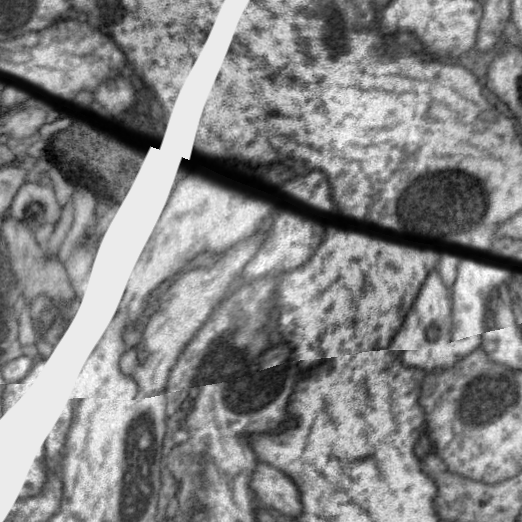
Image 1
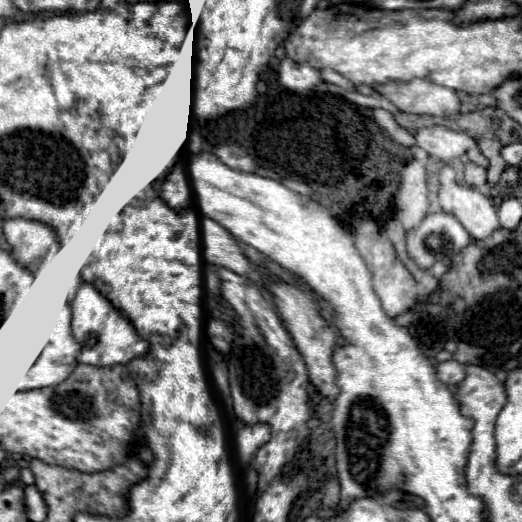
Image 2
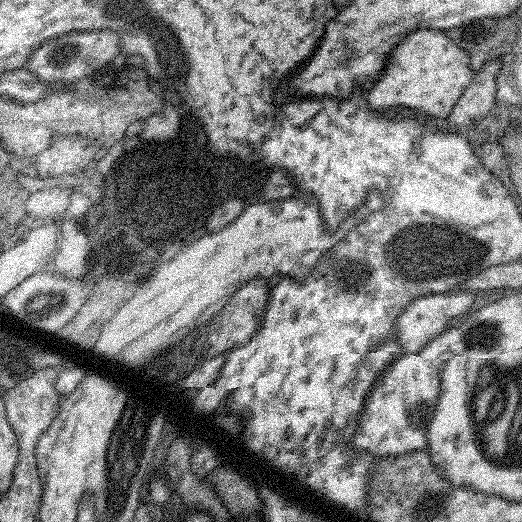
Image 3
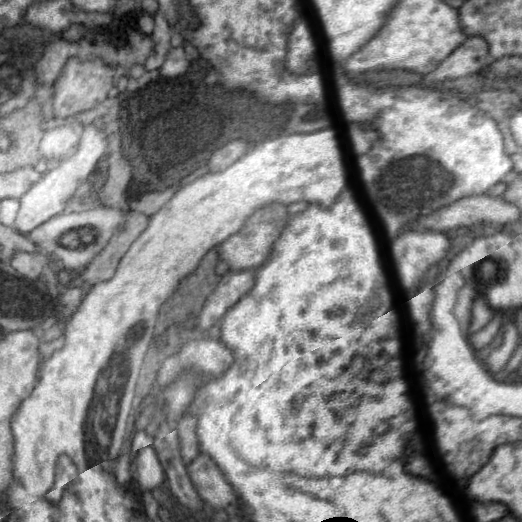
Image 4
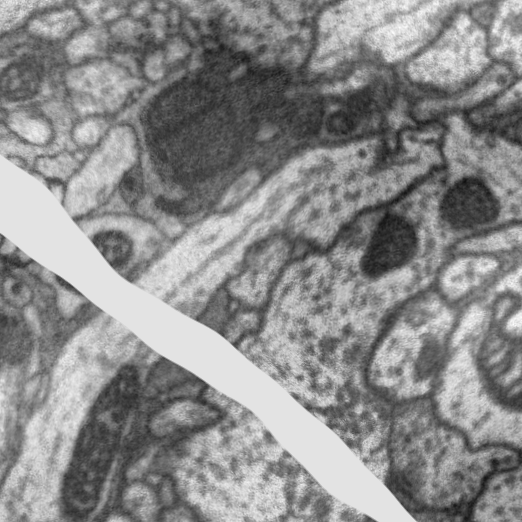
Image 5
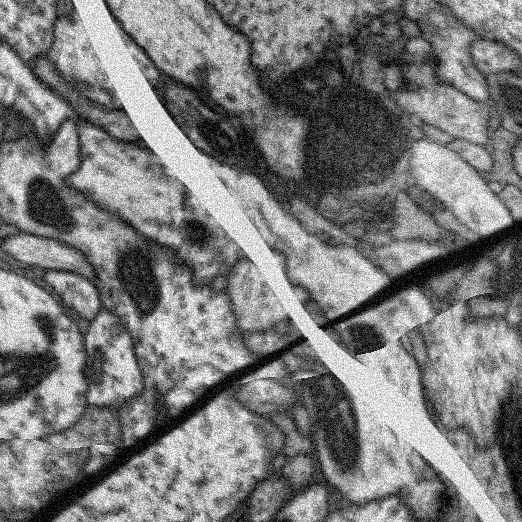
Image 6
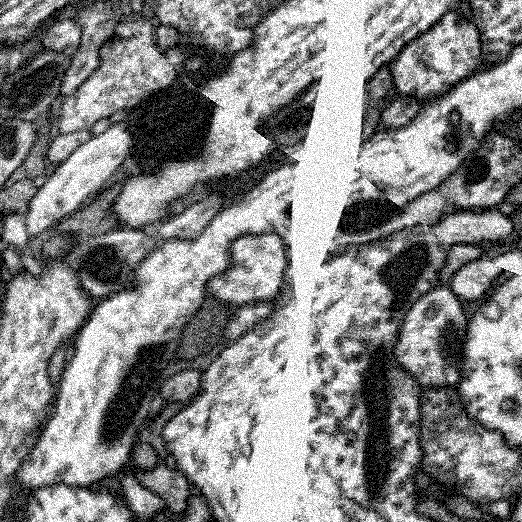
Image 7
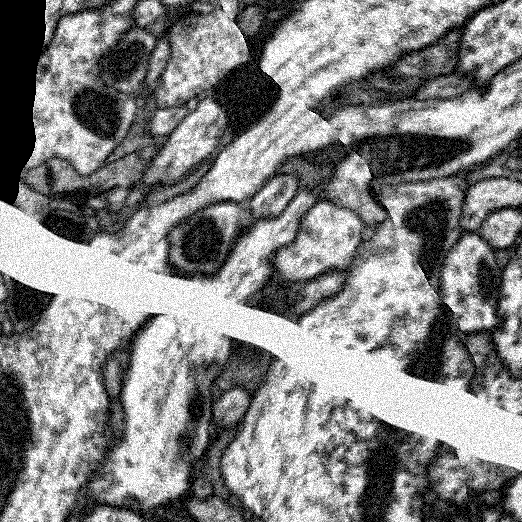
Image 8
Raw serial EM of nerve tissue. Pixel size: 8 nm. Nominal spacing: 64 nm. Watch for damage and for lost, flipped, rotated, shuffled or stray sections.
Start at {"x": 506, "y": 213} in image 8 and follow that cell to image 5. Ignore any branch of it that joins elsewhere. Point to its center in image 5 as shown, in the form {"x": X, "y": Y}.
{"x": 467, "y": 273}

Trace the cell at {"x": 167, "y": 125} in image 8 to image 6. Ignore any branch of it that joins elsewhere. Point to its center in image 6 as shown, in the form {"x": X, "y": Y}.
{"x": 474, "y": 154}

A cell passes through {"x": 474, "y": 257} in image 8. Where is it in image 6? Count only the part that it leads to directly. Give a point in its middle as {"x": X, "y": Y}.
{"x": 111, "y": 367}

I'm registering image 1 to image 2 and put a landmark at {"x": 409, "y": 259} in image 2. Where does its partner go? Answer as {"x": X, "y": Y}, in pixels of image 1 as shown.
{"x": 68, "y": 221}

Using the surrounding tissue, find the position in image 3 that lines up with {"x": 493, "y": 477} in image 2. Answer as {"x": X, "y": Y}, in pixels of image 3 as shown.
{"x": 12, "y": 508}

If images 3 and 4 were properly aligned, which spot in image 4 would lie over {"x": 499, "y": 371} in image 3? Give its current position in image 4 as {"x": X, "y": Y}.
{"x": 494, "y": 311}

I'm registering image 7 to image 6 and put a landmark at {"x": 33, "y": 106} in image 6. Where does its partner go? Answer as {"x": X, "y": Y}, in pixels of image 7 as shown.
{"x": 490, "y": 99}

